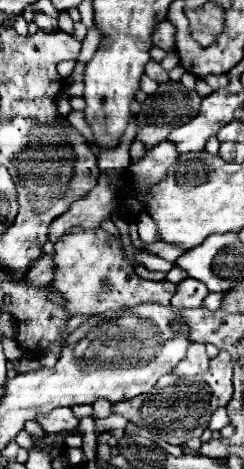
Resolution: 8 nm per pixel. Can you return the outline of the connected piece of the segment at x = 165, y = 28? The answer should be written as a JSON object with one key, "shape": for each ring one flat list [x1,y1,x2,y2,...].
{"shape":[[164,20,156,26,154,34,152,34,152,42,154,46,160,46,164,50,174,50,176,48,176,28,170,20]]}

